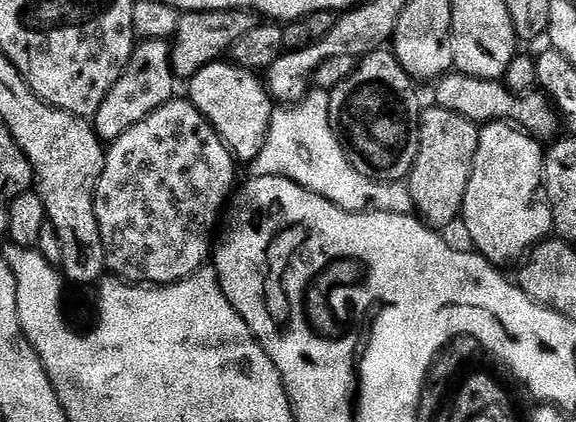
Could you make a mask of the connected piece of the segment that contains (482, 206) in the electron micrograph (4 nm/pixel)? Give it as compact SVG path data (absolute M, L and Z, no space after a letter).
M509 121L487 123L479 130L478 148L474 154L474 168L464 193L464 205L460 216L461 226L466 226L466 235L471 239L473 250L489 263L503 265L525 260L526 256L554 230L550 205L540 197L544 191L542 165L544 147L539 140L527 135L520 127Z

